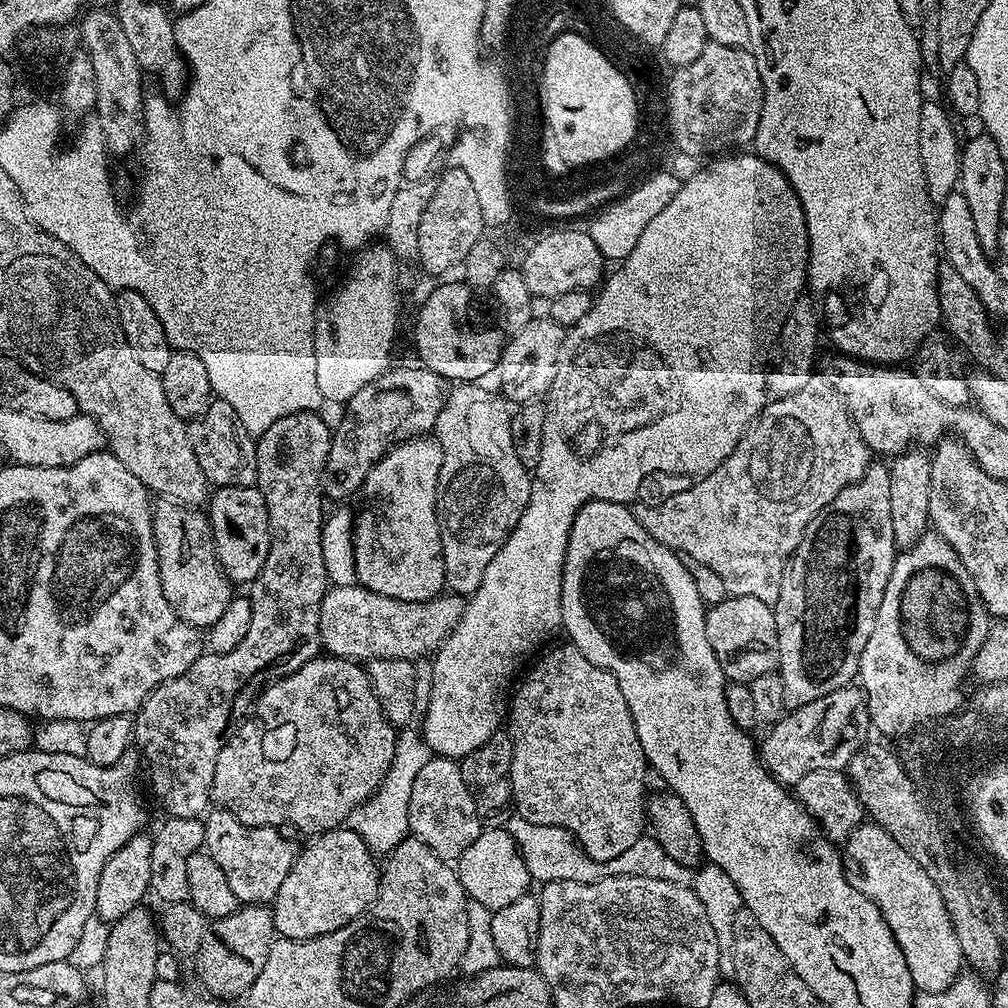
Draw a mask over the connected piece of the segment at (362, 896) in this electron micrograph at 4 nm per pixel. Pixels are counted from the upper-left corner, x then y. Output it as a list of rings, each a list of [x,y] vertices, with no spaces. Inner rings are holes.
[[[345,826],[331,828],[328,832],[319,833],[313,840],[316,841],[305,852],[297,855],[290,874],[286,874],[286,882],[278,886],[276,899],[270,905],[276,936],[285,940],[318,938],[346,926],[351,920],[361,919],[375,904],[376,895],[380,892],[381,869],[377,857],[354,830]]]

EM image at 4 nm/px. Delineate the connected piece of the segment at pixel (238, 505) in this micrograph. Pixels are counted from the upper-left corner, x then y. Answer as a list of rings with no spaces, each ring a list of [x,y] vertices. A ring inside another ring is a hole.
[[[226,486],[216,488],[206,504],[206,515],[212,523],[212,541],[216,547],[216,557],[224,575],[233,585],[251,585],[258,578],[270,550],[270,522],[266,502],[259,488],[253,486]]]

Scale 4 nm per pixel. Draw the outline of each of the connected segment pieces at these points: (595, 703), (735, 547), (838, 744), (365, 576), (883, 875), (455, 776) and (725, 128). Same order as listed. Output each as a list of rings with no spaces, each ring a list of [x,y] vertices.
[[[564,642],[561,648],[552,648],[528,673],[524,681],[511,693],[510,707],[506,713],[506,731],[514,746],[514,758],[510,762],[510,782],[512,783],[512,804],[515,815],[538,826],[556,826],[565,828],[573,835],[583,851],[590,851],[591,857],[599,857],[599,863],[618,858],[639,840],[646,828],[646,795],[644,796],[644,779],[650,776],[650,765],[644,757],[642,742],[638,742],[638,730],[634,730],[634,718],[630,718],[630,706],[626,706],[626,698],[622,698],[622,689],[618,687],[618,678],[602,666],[594,666],[582,650],[578,650],[570,642]]]
[[[814,374],[810,378],[810,382],[805,382],[802,387],[794,390],[793,393],[765,403],[760,415],[744,431],[744,436],[738,442],[738,446],[734,446],[734,450],[730,454],[730,458],[726,458],[726,462],[719,464],[710,474],[689,483],[692,484],[689,488],[684,488],[681,492],[666,497],[661,504],[652,504],[649,508],[637,507],[635,509],[636,521],[644,527],[646,534],[650,534],[650,538],[654,538],[662,546],[672,549],[680,556],[689,555],[694,558],[695,562],[702,562],[703,565],[714,570],[724,581],[729,594],[758,598],[758,602],[775,605],[778,590],[782,586],[782,570],[788,559],[794,554],[798,542],[802,542],[806,526],[810,526],[810,522],[815,516],[823,508],[827,508],[830,502],[834,502],[834,498],[838,498],[838,494],[847,484],[853,484],[861,480],[866,474],[868,465],[873,463],[873,460],[873,453],[868,451],[866,442],[862,442],[862,434],[858,434],[846,406],[834,390],[831,379],[824,374],[821,374],[821,376],[820,374]]]
[[[859,686],[839,688],[814,702],[806,702],[806,706],[791,709],[767,729],[764,748],[762,744],[764,767],[785,786],[796,785],[814,770],[847,769],[854,754],[866,743],[864,724],[866,728],[866,697]]]
[[[413,438],[397,443],[388,449],[388,453],[372,467],[370,474],[364,480],[362,496],[364,495],[364,505],[360,512],[355,513],[352,537],[354,538],[354,562],[356,563],[356,578],[359,583],[372,592],[377,592],[383,596],[389,596],[395,600],[405,600],[411,604],[423,604],[436,599],[445,591],[444,582],[444,555],[442,554],[442,538],[440,537],[440,517],[436,510],[436,491],[438,490],[438,478],[444,465],[444,451],[435,438]]]
[[[865,822],[859,828],[852,831],[852,835],[846,841],[846,856],[856,867],[857,876],[854,876],[854,883],[858,891],[866,894],[878,906],[882,918],[890,926],[902,954],[906,958],[906,966],[910,966],[912,983],[920,992],[941,992],[949,988],[956,977],[961,975],[960,964],[965,963],[964,949],[958,942],[958,934],[950,922],[950,914],[946,910],[946,902],[942,902],[942,894],[938,894],[938,886],[930,882],[930,874],[886,834],[884,828],[879,828],[876,824]]]
[[[433,755],[426,766],[419,770],[410,793],[408,830],[415,839],[430,846],[434,854],[449,862],[459,860],[462,850],[466,850],[466,846],[478,838],[482,821],[455,759]]]
[[[709,42],[706,50],[690,62],[690,66],[675,69],[667,77],[667,119],[670,140],[683,155],[699,158],[740,150],[743,144],[751,145],[756,138],[758,118],[762,118],[762,78],[758,74],[758,62],[754,62],[747,47],[735,48]]]

